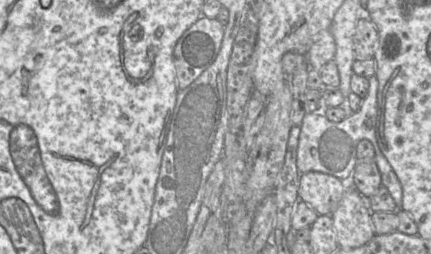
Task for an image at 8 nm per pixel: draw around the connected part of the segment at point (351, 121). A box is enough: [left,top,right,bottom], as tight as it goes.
[297,76,403,209]

